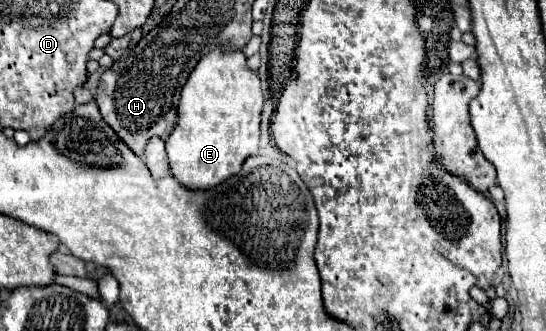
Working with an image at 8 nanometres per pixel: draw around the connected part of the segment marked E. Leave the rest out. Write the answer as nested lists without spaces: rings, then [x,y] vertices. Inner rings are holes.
[[[221,44],[205,54],[181,90],[179,118],[165,140],[173,176],[193,190],[205,190],[237,174],[243,160],[257,154],[263,102],[259,74],[247,66],[243,50]]]

